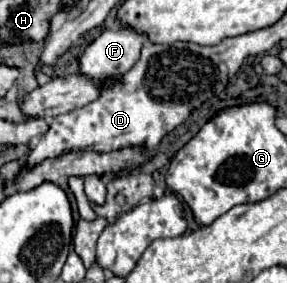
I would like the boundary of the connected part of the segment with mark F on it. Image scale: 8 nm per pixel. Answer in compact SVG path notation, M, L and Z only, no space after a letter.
M129 27L105 29L79 57L79 73L95 83L111 75L121 75L137 63L145 41L145 35Z

